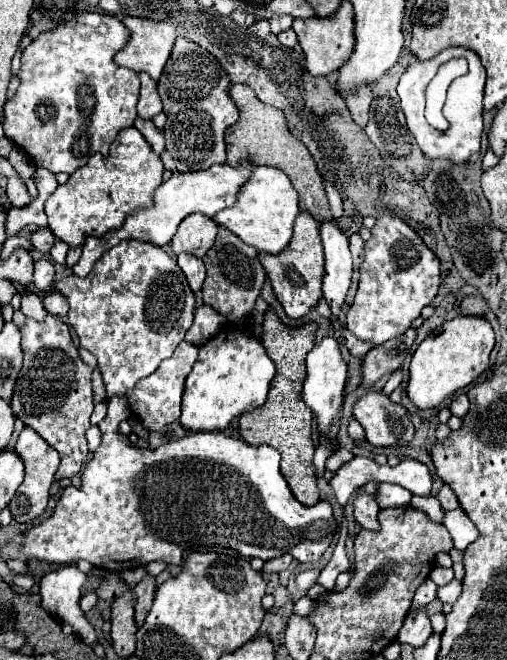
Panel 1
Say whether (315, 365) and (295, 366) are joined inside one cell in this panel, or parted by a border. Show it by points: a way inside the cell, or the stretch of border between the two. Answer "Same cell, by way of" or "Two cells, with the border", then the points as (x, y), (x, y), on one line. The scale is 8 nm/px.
Two cells, with the border (315, 422), (312, 410), (307, 408), (306, 403), (304, 403), (302, 391), (307, 373), (306, 359), (316, 343)

